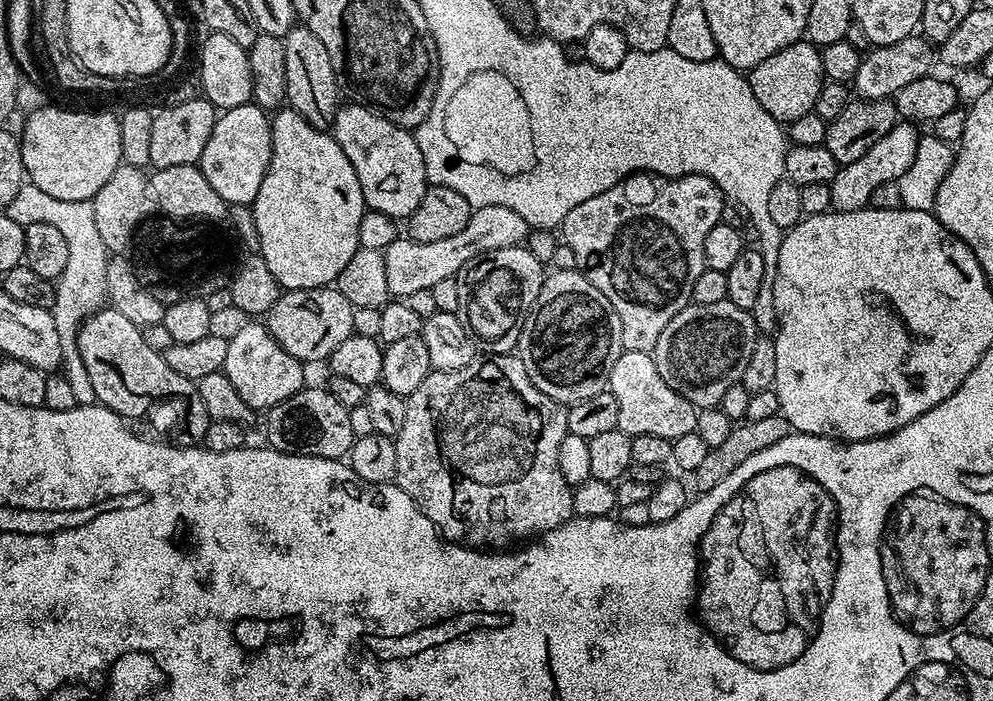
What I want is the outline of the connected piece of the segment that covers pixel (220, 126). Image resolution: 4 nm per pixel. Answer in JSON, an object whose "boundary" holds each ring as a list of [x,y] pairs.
{"boundary":[[[254,102],[223,109],[216,117],[214,134],[210,134],[210,142],[206,142],[206,150],[202,150],[202,158],[198,167],[206,174],[206,182],[214,186],[214,190],[224,199],[224,203],[247,204],[251,206],[258,194],[258,186],[262,186],[262,178],[266,178],[270,158],[272,157],[272,122],[269,113]]]}

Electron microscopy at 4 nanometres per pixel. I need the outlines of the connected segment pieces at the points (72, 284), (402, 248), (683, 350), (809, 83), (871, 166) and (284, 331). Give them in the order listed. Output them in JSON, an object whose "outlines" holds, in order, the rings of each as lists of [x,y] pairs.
{"outlines":[[[[26,182],[14,194],[14,202],[2,210],[3,215],[14,218],[19,224],[46,222],[55,226],[64,237],[70,254],[66,261],[66,270],[62,270],[60,279],[54,284],[54,299],[50,311],[54,318],[54,326],[58,326],[58,338],[62,342],[62,374],[70,382],[77,404],[97,403],[94,385],[90,382],[90,374],[86,374],[86,366],[82,362],[82,354],[76,345],[76,335],[80,333],[80,325],[95,312],[105,307],[108,287],[106,286],[106,266],[110,259],[108,247],[98,234],[98,225],[94,223],[94,206],[91,200],[70,202],[62,198],[50,198],[46,190],[38,190],[31,182]]],[[[482,206],[473,211],[470,222],[465,228],[458,230],[450,238],[442,238],[438,242],[418,242],[411,238],[398,238],[390,242],[384,251],[386,262],[386,286],[393,297],[403,298],[414,294],[417,290],[432,290],[442,278],[456,276],[474,258],[486,254],[490,250],[515,248],[527,241],[529,227],[526,221],[514,210],[506,206]]],[[[728,299],[710,306],[689,302],[670,318],[670,326],[666,326],[662,338],[658,338],[654,349],[658,374],[662,374],[670,390],[678,390],[678,394],[698,410],[715,409],[722,394],[740,383],[757,335],[758,329],[749,309],[734,306]]],[[[804,38],[778,50],[778,54],[770,54],[766,62],[758,62],[758,66],[747,73],[747,78],[750,90],[754,90],[754,98],[758,98],[762,110],[766,110],[766,114],[770,114],[770,118],[777,120],[781,126],[813,111],[818,102],[818,90],[822,90],[826,82],[820,48]]],[[[897,122],[892,127],[890,134],[878,138],[862,158],[857,158],[855,162],[841,164],[836,169],[836,176],[830,185],[832,189],[832,208],[838,212],[853,212],[859,208],[869,207],[872,203],[874,190],[878,186],[886,186],[886,182],[898,182],[906,170],[914,163],[914,154],[918,151],[918,142],[922,132],[917,125],[912,122]]],[[[335,286],[326,288],[289,288],[281,291],[278,302],[266,313],[266,323],[270,334],[286,350],[302,362],[308,360],[327,361],[354,335],[354,308],[346,298],[342,298],[340,289]]]]}

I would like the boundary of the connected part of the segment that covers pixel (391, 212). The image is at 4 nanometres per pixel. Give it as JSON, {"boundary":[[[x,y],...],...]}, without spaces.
{"boundary":[[[344,102],[336,110],[330,131],[338,146],[342,146],[342,154],[350,158],[350,166],[354,166],[354,174],[358,174],[358,186],[362,186],[362,198],[371,211],[381,212],[400,222],[412,216],[414,210],[418,210],[418,202],[422,202],[424,191],[430,185],[426,174],[426,162],[422,162],[422,150],[418,150],[418,142],[409,129],[399,128],[393,120],[387,120],[375,108],[369,108],[366,104]]]}

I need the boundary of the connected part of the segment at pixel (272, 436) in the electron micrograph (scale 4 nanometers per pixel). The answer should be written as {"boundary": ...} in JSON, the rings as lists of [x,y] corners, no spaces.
{"boundary":[[[305,386],[298,394],[286,398],[286,402],[278,402],[278,406],[271,408],[272,420],[264,424],[264,432],[268,435],[267,447],[286,454],[344,460],[356,439],[354,430],[350,430],[348,410],[338,402],[338,398],[334,398],[334,394],[328,392],[327,387]]]}

